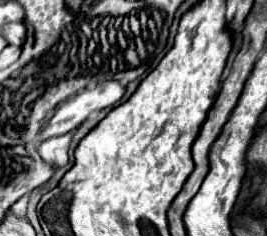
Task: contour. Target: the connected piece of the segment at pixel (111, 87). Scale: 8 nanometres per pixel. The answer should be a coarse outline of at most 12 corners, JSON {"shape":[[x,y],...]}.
{"shape":[[104,81],[60,103],[40,141],[76,129],[90,113],[116,105],[124,85]]}

